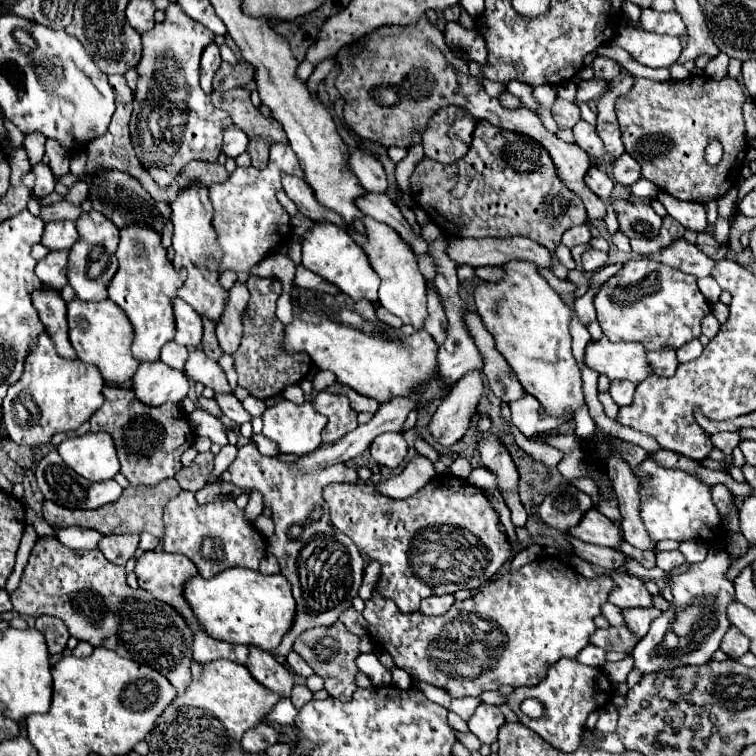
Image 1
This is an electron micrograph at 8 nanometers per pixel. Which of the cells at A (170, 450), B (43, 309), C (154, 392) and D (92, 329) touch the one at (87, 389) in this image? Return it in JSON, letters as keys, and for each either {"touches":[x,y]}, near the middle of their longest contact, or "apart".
{"A":{"touches":[101,403]},"B":{"touches":[56,350]},"C":"apart","D":{"touches":[93,366]}}

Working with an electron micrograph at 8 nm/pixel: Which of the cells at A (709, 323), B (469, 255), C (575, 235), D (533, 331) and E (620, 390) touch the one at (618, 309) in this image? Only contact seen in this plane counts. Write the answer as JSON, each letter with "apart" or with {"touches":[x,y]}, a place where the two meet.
{"A":{"touches":[701,321]},"B":"apart","C":"apart","D":"apart","E":"apart"}

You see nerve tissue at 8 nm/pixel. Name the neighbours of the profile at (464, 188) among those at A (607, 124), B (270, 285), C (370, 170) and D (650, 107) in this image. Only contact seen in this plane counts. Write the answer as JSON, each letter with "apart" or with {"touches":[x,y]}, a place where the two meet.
{"A":"apart","B":"apart","C":"apart","D":"apart"}

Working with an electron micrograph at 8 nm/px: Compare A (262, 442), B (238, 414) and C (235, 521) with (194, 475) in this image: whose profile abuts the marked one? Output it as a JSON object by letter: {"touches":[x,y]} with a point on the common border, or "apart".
{"A":"apart","B":"apart","C":{"touches":[189,490]}}

